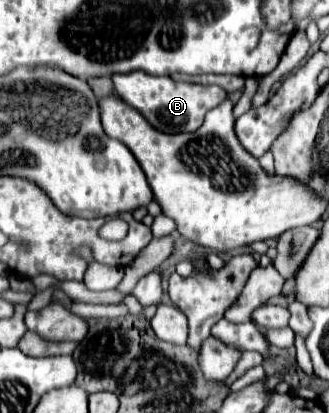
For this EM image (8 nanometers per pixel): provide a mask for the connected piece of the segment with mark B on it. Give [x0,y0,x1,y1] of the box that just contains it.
[113,71,227,133]

